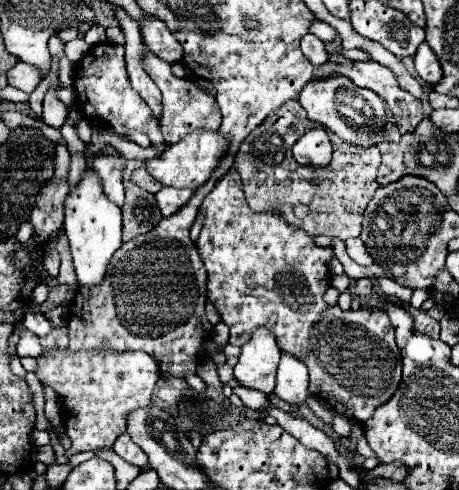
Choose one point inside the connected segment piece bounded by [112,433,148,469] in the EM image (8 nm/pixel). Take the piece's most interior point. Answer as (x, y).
(125, 447)

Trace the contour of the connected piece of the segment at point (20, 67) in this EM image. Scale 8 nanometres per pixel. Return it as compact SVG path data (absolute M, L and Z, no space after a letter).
M16 63L8 73L8 85L24 93L32 93L34 87L40 83L40 79L42 79L40 73L32 65L24 65L24 63Z

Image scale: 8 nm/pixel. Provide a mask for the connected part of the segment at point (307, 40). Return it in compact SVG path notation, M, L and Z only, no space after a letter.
M310 33L302 37L302 53L310 59L312 65L322 65L328 59L328 53L324 49L324 43L318 37L310 35Z

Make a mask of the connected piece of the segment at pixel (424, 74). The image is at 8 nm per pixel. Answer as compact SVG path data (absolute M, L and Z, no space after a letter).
M420 43L418 51L416 51L416 55L414 55L414 65L416 65L418 75L420 75L426 83L434 85L434 83L438 83L438 81L442 79L442 67L440 67L436 55L432 53L432 49L430 49L426 43Z

